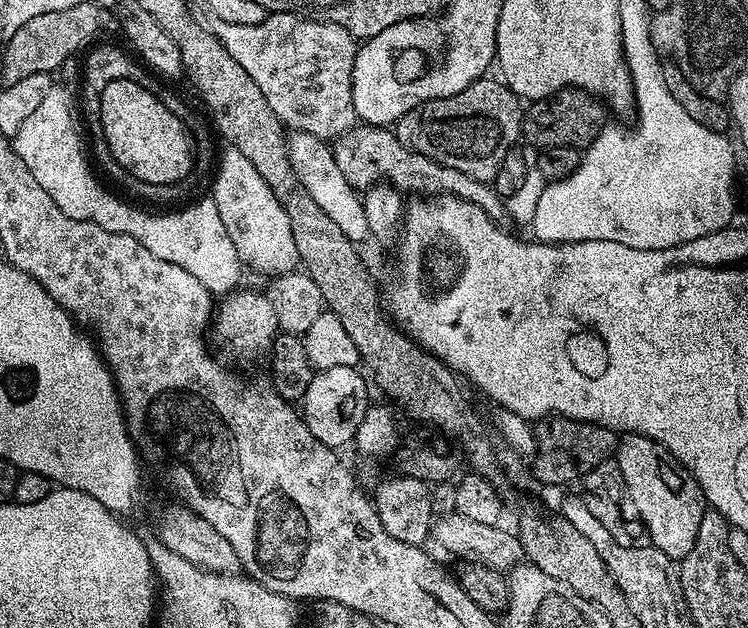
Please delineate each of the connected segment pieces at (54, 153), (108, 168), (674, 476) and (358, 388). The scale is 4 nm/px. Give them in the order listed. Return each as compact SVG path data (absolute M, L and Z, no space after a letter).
M53 86L50 94L42 98L38 105L38 110L22 122L22 130L18 130L16 136L11 137L12 148L26 162L30 174L38 178L38 186L54 198L54 202L66 214L75 220L89 220L98 226L102 226L111 232L118 234L130 234L130 238L136 238L158 258L163 258L165 262L174 262L174 266L182 266L189 274L194 274L198 282L205 284L214 294L227 294L237 287L242 273L242 265L238 258L238 250L234 250L234 242L230 242L230 234L226 234L226 226L222 223L222 218L218 218L218 206L211 198L204 198L197 204L192 204L189 208L184 208L181 212L168 212L165 216L155 216L152 212L143 212L140 208L135 208L132 204L127 204L124 200L119 200L112 192L107 192L102 185L96 181L93 165L89 157L84 157L84 148L80 145L80 132L76 129L77 117L72 117L72 96L66 89L60 86Z
M95 45L86 55L87 58L84 62L84 80L82 82L82 114L80 113L81 119L85 120L88 132L92 135L93 142L98 145L95 148L94 154L92 153L93 159L99 166L116 182L122 182L126 187L136 192L140 197L150 200L152 202L170 202L172 200L180 199L185 192L190 191L196 187L198 182L195 179L200 178L207 174L213 169L214 161L216 158L216 152L212 150L212 144L209 141L209 136L202 130L195 131L194 134L194 159L191 176L181 180L178 184L154 184L144 183L141 180L134 178L125 170L120 163L114 159L113 155L110 154L110 150L104 143L104 131L102 130L101 122L101 94L102 90L106 88L112 81L130 80L136 82L144 88L151 87L153 83L151 80L154 79L153 75L135 58L132 57L126 50L125 52L116 46L98 46Z
M639 434L619 437L614 459L622 474L627 499L636 507L635 515L646 526L652 547L666 554L669 562L679 562L694 550L698 526L706 511L704 492L695 480L657 440Z
M338 366L313 375L302 401L302 415L318 442L328 448L340 450L343 449L343 444L351 445L355 441L364 412L370 407L369 385L366 380L364 385L363 379L365 380L365 377L356 368L346 366Z

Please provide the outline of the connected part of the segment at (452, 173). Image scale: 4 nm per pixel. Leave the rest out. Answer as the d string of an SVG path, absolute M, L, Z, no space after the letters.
M361 123L359 126L344 132L331 141L330 147L334 154L334 162L338 170L342 170L343 176L350 187L357 190L367 190L380 180L383 176L389 176L391 183L397 189L404 188L428 188L424 190L435 190L440 194L451 194L461 196L476 204L488 216L500 218L505 215L505 201L497 196L495 187L491 183L483 184L458 170L450 170L398 142L395 131L384 126Z

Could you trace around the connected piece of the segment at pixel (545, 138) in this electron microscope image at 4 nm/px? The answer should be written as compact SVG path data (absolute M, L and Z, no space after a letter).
M560 88L553 96L531 101L522 112L522 136L536 147L547 148L572 147L579 150L589 148L606 127L605 101L580 88Z

